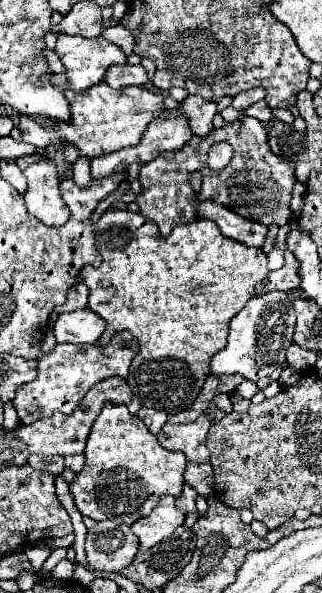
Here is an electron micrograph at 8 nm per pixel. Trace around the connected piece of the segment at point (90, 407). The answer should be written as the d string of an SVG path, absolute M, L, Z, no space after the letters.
M109 377L103 379L101 383L93 385L89 389L89 393L85 395L85 399L75 407L75 411L71 415L63 415L59 411L55 411L51 417L39 419L31 425L21 425L17 429L17 441L27 445L27 453L29 455L75 455L75 453L83 453L85 451L85 441L89 435L89 429L95 421L95 417L101 413L103 405L111 401L113 405L125 405L133 415L137 413L137 409L141 409L141 403L137 401L137 397L131 393L127 381L123 377Z

